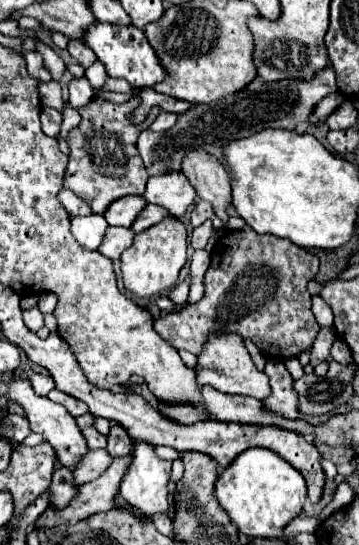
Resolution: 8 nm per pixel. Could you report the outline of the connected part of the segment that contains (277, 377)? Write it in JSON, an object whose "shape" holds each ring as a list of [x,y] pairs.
{"shape":[[[267,360],[265,374],[269,376],[269,384],[271,384],[271,394],[263,400],[265,412],[277,412],[277,414],[285,416],[287,420],[289,418],[297,420],[299,418],[297,392],[293,390],[293,378],[285,370],[283,362]]]}

